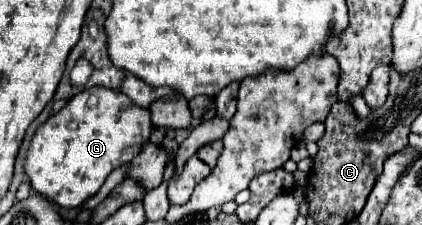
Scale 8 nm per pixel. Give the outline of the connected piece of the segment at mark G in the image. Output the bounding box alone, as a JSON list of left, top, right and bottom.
[24,88,150,208]

